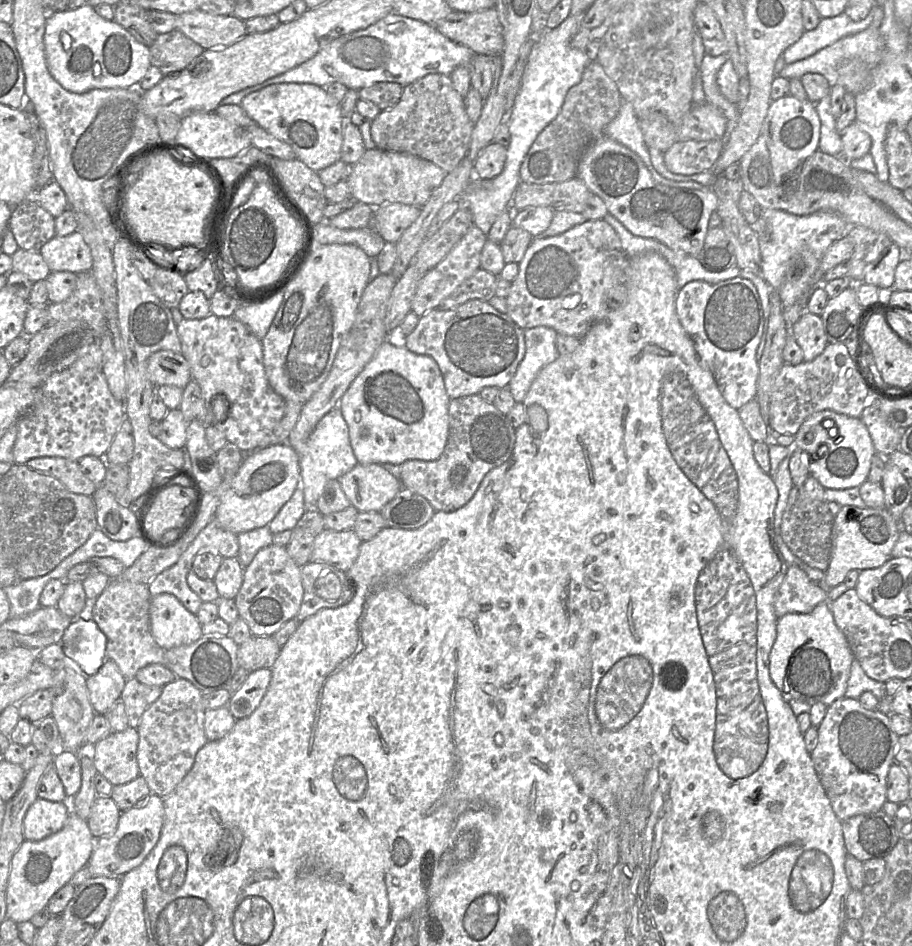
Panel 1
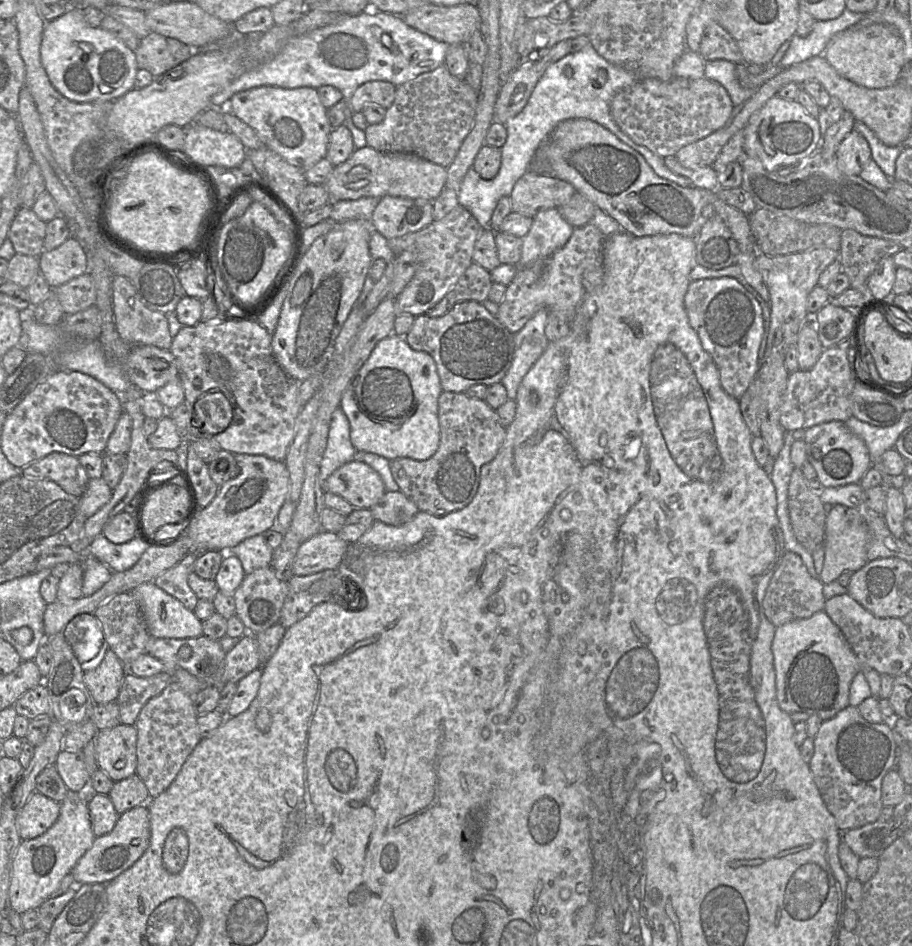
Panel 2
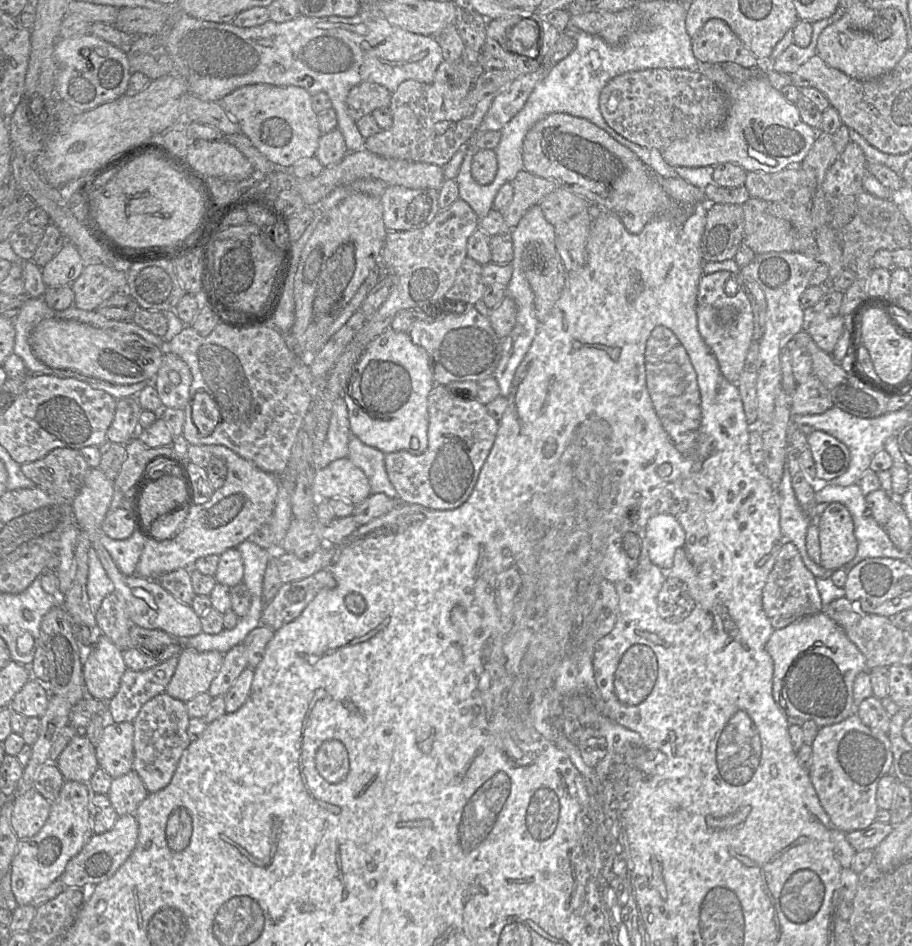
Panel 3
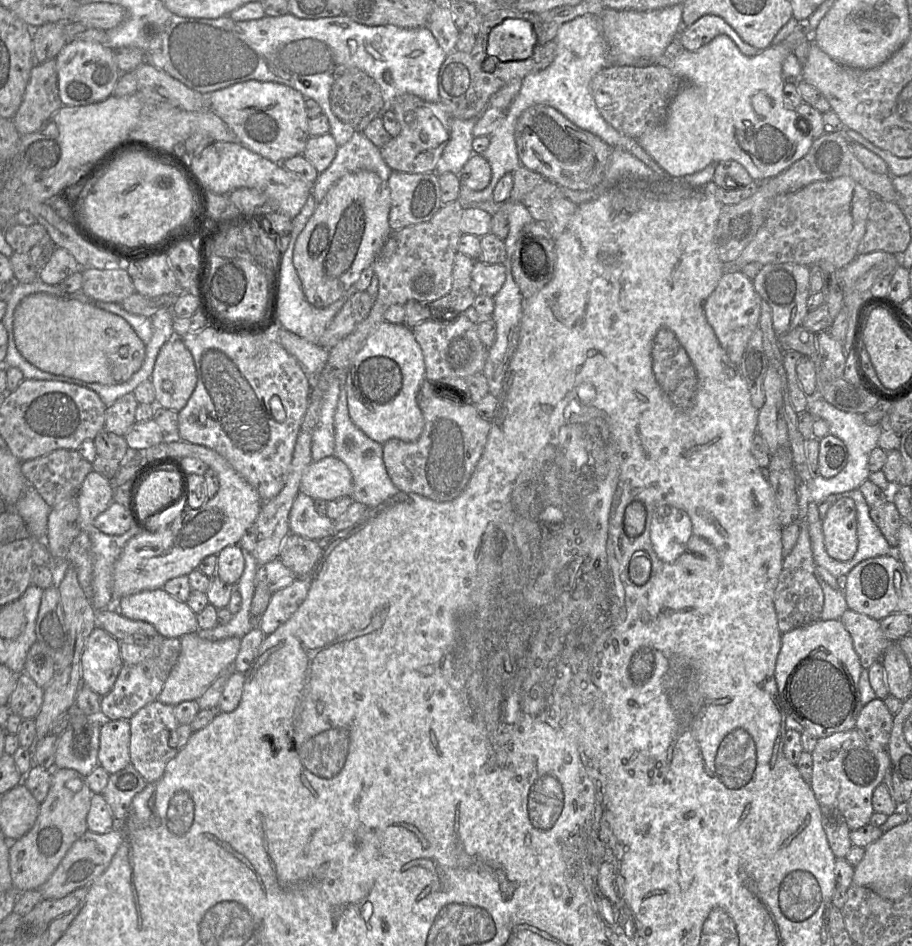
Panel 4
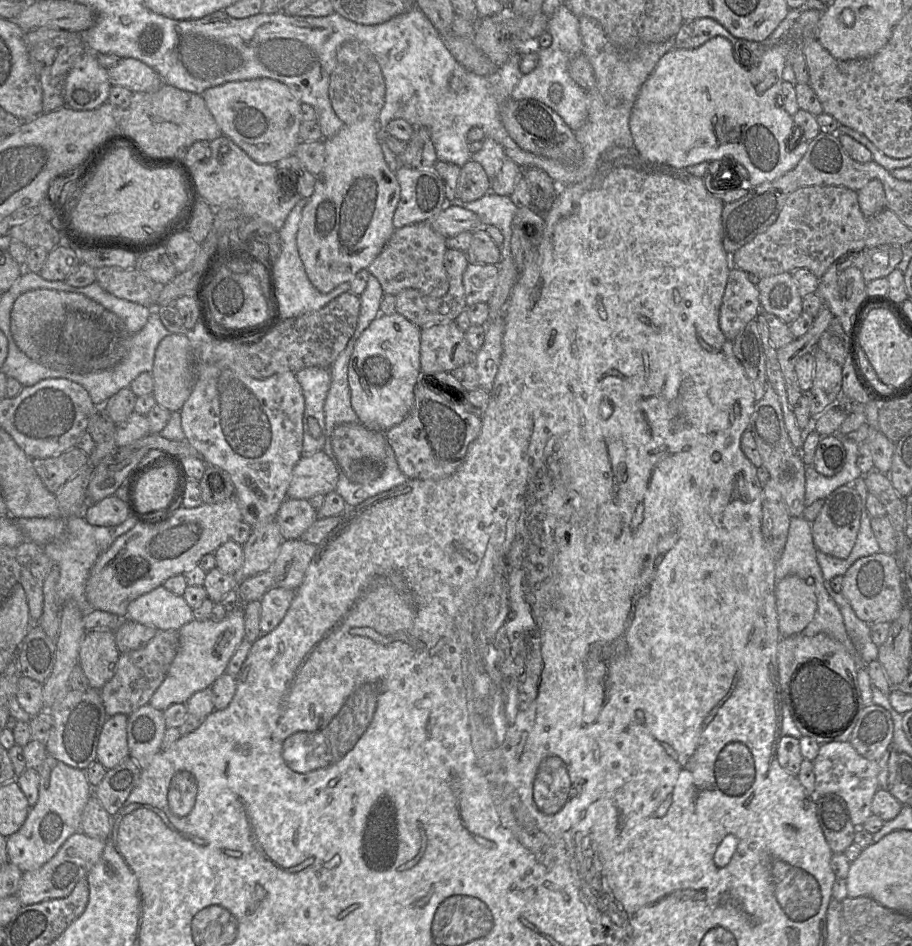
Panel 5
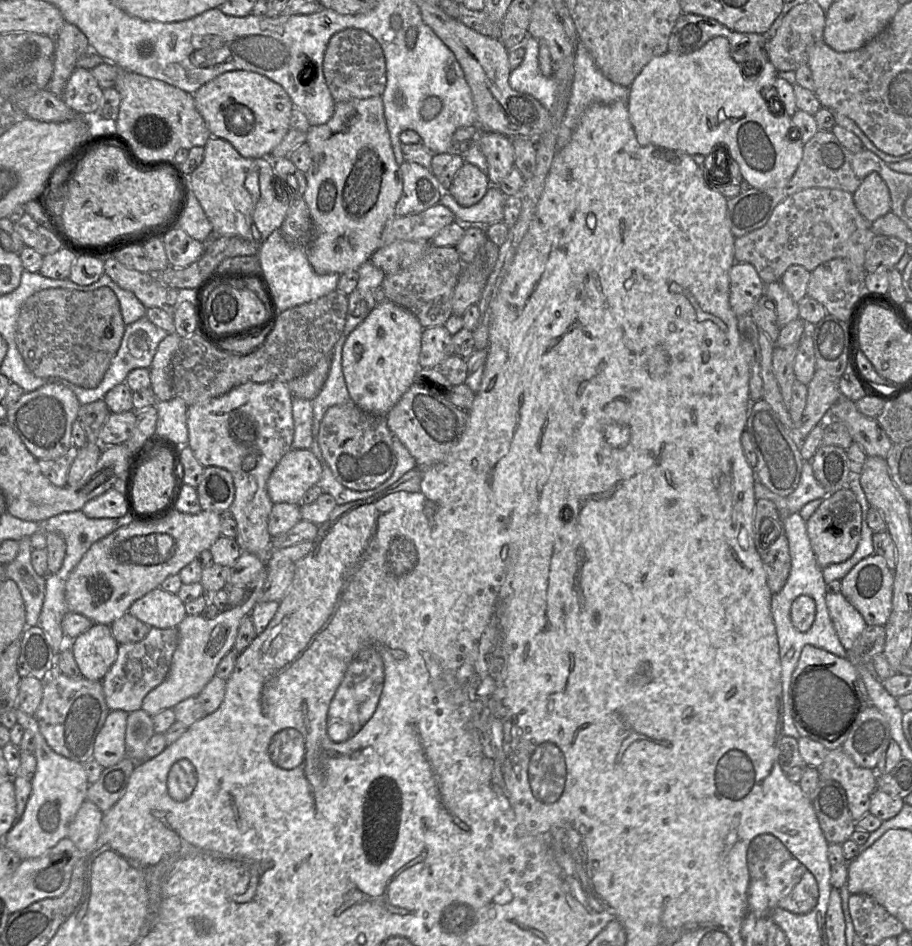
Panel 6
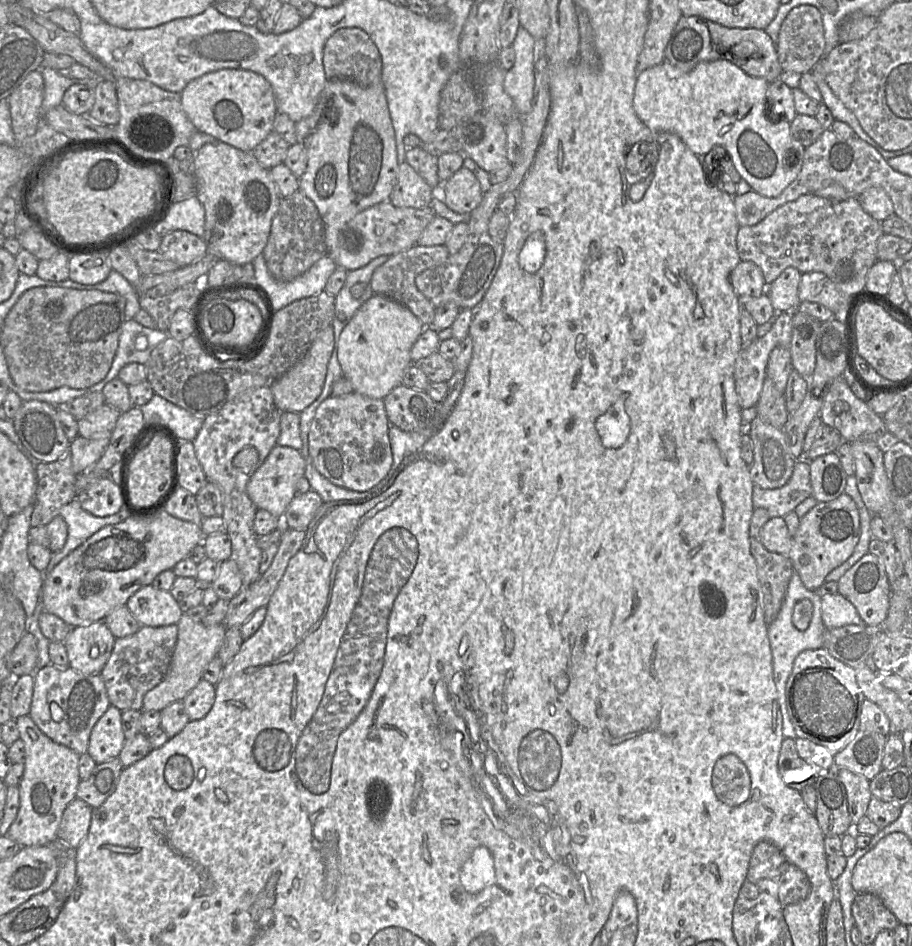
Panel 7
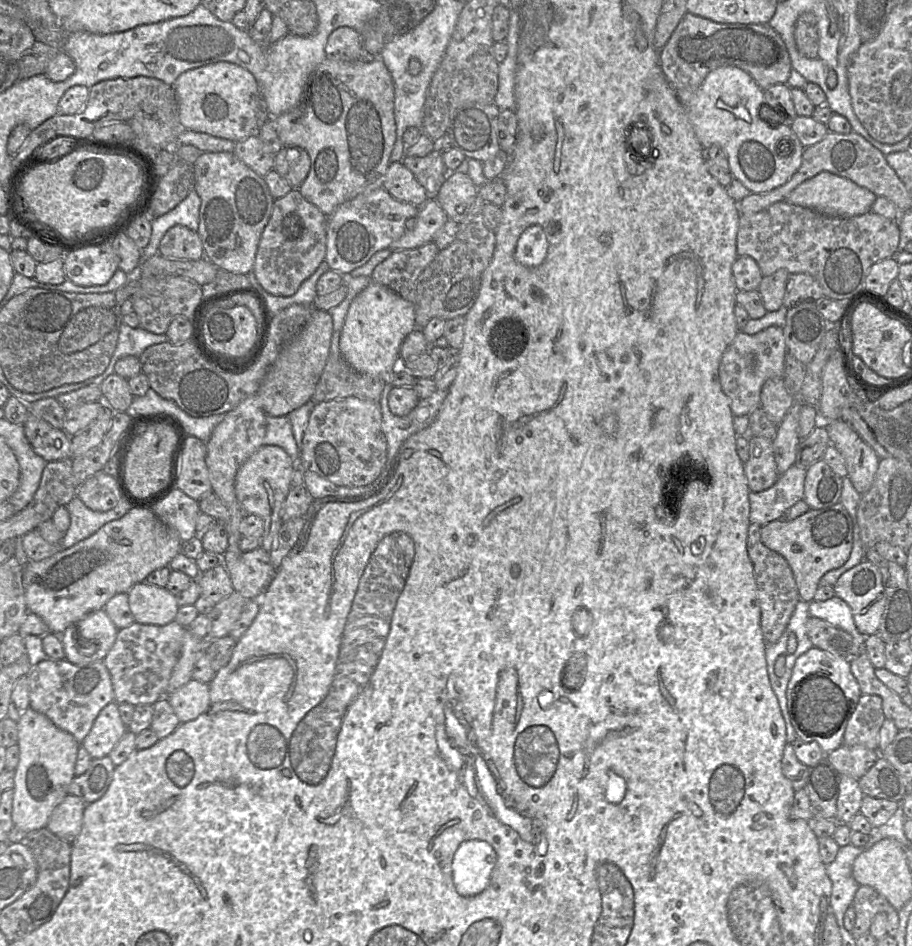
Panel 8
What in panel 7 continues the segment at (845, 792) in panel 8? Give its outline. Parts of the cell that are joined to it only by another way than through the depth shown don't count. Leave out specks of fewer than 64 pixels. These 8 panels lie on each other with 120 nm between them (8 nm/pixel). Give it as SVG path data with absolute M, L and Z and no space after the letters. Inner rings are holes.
M836 767L836 774L842 781L847 794L847 808L853 824L866 815L872 798L870 780L864 775L844 767Z

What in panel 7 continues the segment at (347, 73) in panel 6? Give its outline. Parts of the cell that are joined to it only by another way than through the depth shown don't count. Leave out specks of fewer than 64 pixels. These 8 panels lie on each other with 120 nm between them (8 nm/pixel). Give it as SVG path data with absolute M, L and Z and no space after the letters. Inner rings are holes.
M345 27L335 31L326 41L323 66L328 80L348 80L360 86L369 86L381 80L382 59L369 35L357 27Z

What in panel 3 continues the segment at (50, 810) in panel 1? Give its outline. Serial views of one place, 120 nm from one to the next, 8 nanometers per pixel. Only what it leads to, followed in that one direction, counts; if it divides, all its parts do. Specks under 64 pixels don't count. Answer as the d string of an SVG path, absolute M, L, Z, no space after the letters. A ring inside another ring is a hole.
M33 787L15 796L10 824L17 838L29 838L38 833L49 816L50 808L51 802Z

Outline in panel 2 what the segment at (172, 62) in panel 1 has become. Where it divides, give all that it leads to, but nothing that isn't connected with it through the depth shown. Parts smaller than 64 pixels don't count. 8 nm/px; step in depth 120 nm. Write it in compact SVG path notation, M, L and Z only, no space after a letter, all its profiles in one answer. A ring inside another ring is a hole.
M151 32L141 38L134 52L139 69L160 77L189 59L195 50L174 38Z

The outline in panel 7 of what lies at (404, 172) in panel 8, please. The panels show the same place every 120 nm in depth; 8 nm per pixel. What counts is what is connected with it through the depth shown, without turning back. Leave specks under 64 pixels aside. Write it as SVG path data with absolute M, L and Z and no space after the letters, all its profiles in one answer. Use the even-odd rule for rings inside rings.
M406 161L399 164L396 184L390 202L396 207L423 208L430 206L433 189Z

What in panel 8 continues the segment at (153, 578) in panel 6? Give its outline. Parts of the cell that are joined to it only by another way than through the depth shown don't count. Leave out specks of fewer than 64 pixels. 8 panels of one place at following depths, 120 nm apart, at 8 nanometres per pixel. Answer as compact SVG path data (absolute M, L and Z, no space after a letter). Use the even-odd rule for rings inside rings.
M131 508L123 517L110 521L98 529L90 537L78 542L77 544L56 552L52 556L43 559L41 561L28 561L28 563L23 568L22 574L22 585L24 590L24 598L27 609L30 613L39 616L47 625L49 633L53 633L60 636L65 629L78 622L82 617L89 614L92 611L103 609L107 602L119 593L128 593L130 589L140 582L144 582L147 576L153 571L169 566L172 559L182 552L183 541L180 539L178 534L165 525L153 511L142 509L142 508Z

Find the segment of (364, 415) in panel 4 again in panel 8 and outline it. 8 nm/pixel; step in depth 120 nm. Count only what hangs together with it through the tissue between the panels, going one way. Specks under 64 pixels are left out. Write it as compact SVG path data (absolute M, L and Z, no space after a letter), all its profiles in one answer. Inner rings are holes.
M371 280L369 285L352 300L349 306L340 334L339 348L341 355L357 372L384 378L385 383L387 383L387 378L399 365L401 343L413 329L415 329L414 304L404 300L386 286Z

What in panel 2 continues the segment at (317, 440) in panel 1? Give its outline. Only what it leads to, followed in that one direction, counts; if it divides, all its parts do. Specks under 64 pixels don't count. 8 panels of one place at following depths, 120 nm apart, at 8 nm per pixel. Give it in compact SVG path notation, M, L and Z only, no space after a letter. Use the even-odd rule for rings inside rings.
M340 406L333 414L327 444L319 465L320 485L342 465L355 459L356 449L350 440L349 421Z

